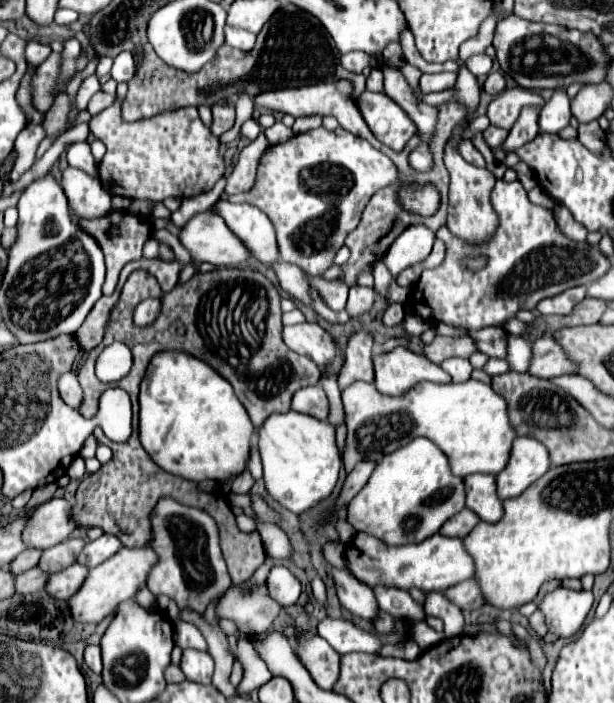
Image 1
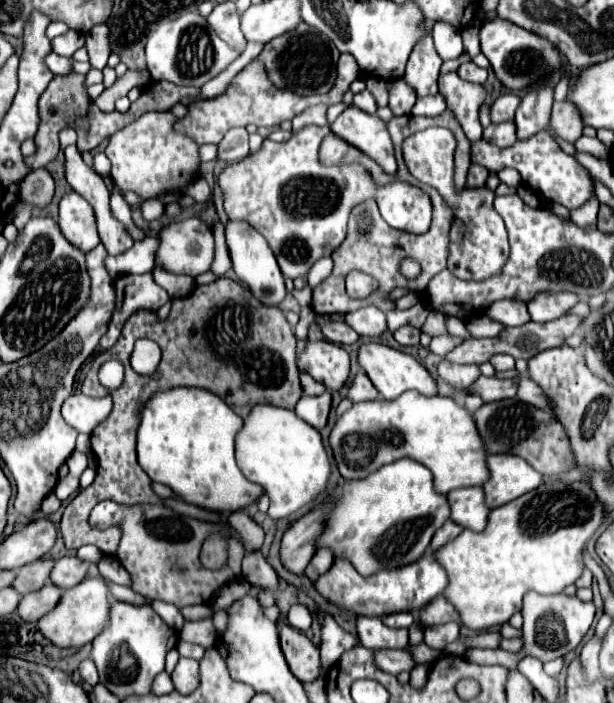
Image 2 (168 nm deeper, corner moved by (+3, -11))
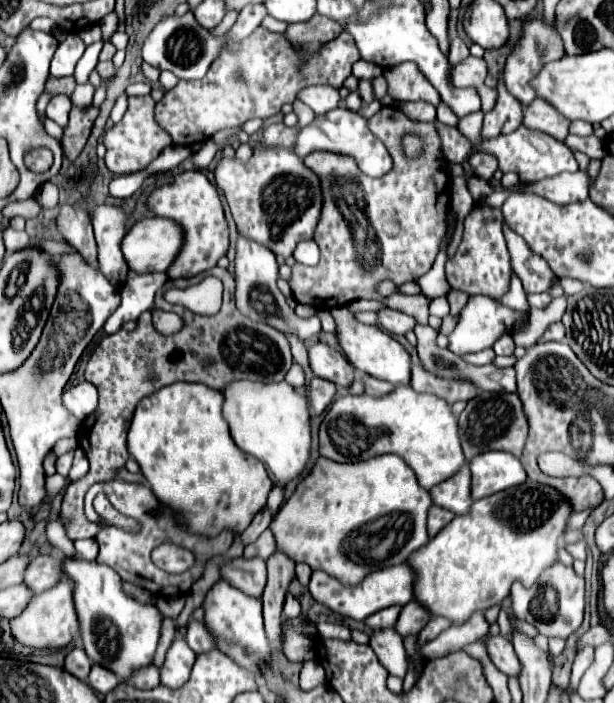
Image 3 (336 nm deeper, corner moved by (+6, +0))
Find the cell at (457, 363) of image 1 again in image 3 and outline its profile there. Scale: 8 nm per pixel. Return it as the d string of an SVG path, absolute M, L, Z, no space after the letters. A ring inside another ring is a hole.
M491 348L487 350L481 350L481 352L473 352L473 354L463 354L461 356L467 364L473 364L473 366L483 366L483 364L491 364L491 360L495 358L495 352Z

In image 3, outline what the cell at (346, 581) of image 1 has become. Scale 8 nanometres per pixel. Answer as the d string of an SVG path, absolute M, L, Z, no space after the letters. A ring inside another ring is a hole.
M381 628L371 632L369 646L375 650L381 664L389 670L389 674L405 676L407 672L407 652L403 648L401 636L395 628Z

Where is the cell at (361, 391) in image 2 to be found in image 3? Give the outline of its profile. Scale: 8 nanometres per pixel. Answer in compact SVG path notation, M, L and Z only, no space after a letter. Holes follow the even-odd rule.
M363 374L363 384L365 384L365 392L369 396L383 396L383 394L387 394L387 392L391 392L395 388L393 384L377 380L377 378L369 376L369 374Z

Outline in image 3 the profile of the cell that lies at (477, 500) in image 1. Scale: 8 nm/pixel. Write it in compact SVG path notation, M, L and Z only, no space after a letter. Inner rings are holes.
M469 466L461 468L457 476L451 476L449 480L437 484L431 488L433 502L445 510L451 510L455 514L469 514L471 504L475 502L471 498L471 470Z

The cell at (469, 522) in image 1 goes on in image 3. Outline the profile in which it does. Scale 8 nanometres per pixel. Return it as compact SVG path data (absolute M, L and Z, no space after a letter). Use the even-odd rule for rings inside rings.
M435 506L433 510L429 510L429 520L427 520L429 538L433 538L441 528L445 528L453 518L455 518L453 512L449 512L445 508L439 508L439 506Z

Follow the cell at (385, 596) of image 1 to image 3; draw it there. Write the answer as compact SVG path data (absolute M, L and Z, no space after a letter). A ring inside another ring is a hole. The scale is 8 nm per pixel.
M389 606L389 608L383 608L375 614L371 614L365 622L369 628L389 628L389 626L397 624L399 614L401 614L401 606Z

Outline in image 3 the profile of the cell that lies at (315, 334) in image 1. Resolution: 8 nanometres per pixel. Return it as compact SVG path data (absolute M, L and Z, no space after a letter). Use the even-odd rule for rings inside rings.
M317 342L309 348L309 366L315 376L333 382L339 388L347 388L353 382L353 366L329 344Z

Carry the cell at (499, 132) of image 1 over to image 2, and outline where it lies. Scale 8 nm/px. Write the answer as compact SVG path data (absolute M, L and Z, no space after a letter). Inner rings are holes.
M512 121L498 123L498 125L492 123L484 129L482 139L488 143L494 143L498 147L510 147L512 143L516 143L516 125Z

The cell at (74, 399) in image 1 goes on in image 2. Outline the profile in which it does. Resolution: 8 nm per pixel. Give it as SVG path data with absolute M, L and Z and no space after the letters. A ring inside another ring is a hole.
M72 393L62 405L62 417L78 433L90 435L112 411L112 397L86 397L84 393Z

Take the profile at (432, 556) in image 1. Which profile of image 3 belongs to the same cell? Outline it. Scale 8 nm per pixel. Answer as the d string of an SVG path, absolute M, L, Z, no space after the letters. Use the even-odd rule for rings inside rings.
M405 562L401 566L389 566L389 568L375 570L375 572L367 574L359 584L343 584L335 576L331 576L323 570L315 570L309 580L309 592L317 602L325 604L333 612L339 612L339 614L355 618L355 620L365 620L367 616L371 616L377 610L383 610L393 604L405 606L409 600L413 600L415 578L417 578L417 574L413 572L409 562Z

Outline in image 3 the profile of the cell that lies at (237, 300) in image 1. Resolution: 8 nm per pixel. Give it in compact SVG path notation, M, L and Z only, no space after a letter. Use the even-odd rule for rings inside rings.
M211 268L203 274L197 274L193 278L181 278L181 280L167 280L167 284L157 292L157 308L159 310L171 310L181 316L183 328L171 336L165 336L157 332L151 320L151 312L143 312L137 320L137 330L119 330L111 336L105 336L101 344L93 350L87 368L85 378L87 382L95 384L99 388L101 404L97 412L89 418L89 436L79 436L83 442L85 456L89 460L89 472L77 480L71 482L65 490L63 504L59 510L59 518L63 520L63 528L71 540L77 538L95 538L97 532L103 528L103 524L89 522L83 516L83 498L87 490L95 482L105 480L117 480L117 472L125 468L127 460L131 458L127 450L127 432L131 426L131 418L135 414L135 406L149 394L161 390L163 386L169 386L173 382L201 382L215 390L225 390L235 380L253 380L253 382L281 382L285 380L285 374L291 368L291 348L283 332L277 328L265 324L265 322L253 322L247 316L243 316L235 306L235 278L223 270L223 268ZM207 276L217 276L223 282L223 306L213 316L199 316L187 310L185 306L173 306L169 304L163 294L169 288L187 288L197 282L201 282Z

